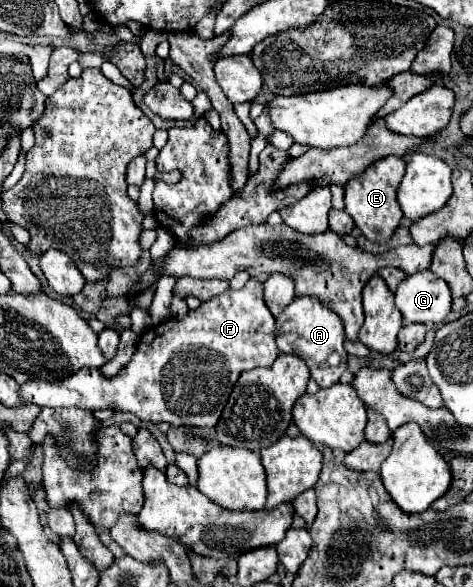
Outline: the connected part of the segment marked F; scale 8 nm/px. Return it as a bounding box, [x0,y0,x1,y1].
[19,279,279,427]

